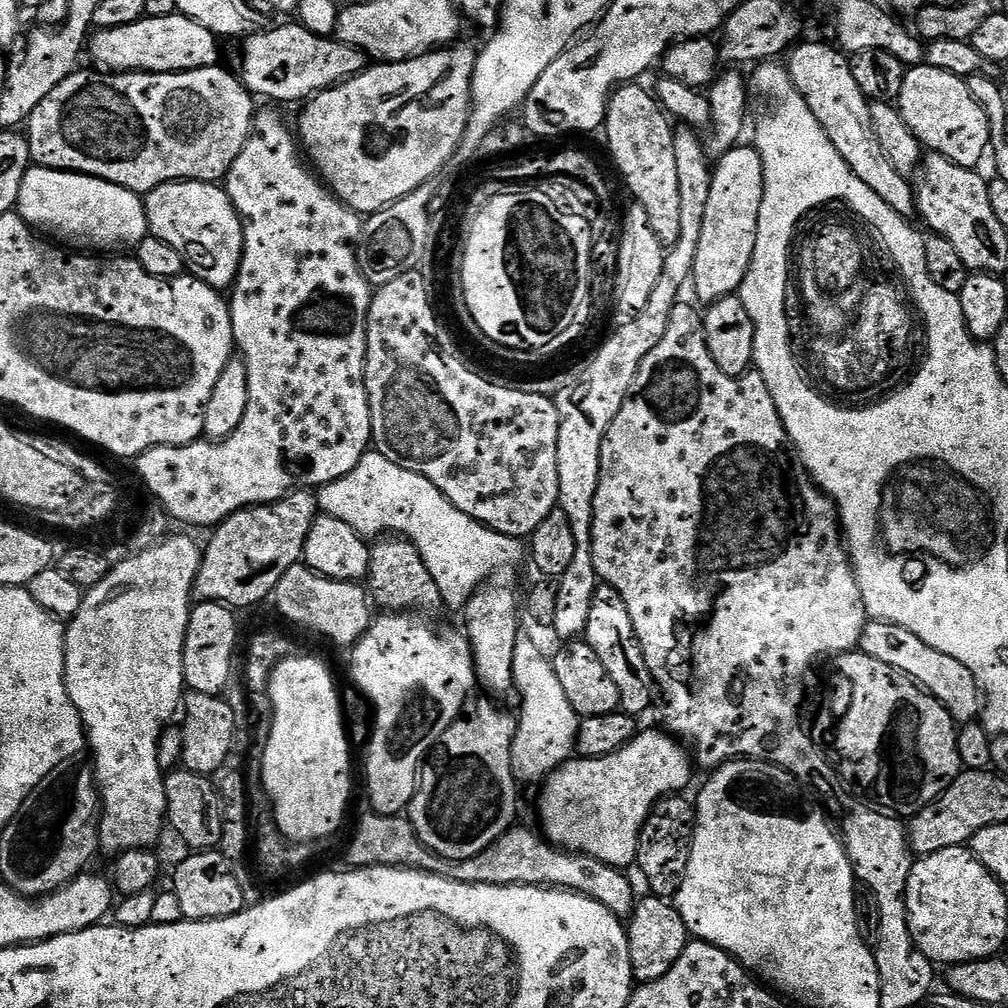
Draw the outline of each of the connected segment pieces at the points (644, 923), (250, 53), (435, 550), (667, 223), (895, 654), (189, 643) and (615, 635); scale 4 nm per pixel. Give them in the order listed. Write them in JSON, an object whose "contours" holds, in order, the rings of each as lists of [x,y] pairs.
{"contours":[[[[651,894],[637,899],[632,915],[627,917],[628,949],[630,950],[630,966],[632,978],[637,985],[649,984],[674,966],[678,958],[682,958],[682,950],[690,942],[690,933],[686,922],[682,922],[680,912],[667,899]]],[[[299,22],[284,24],[269,32],[259,30],[249,35],[243,44],[244,53],[240,56],[238,69],[240,81],[253,97],[265,96],[268,99],[265,101],[279,102],[281,105],[292,104],[295,100],[307,101],[318,92],[343,84],[370,64],[370,57],[366,53],[346,46],[335,38],[314,34]]],[[[369,450],[365,452],[358,466],[350,470],[342,478],[329,484],[321,484],[316,492],[316,507],[321,513],[330,518],[338,518],[338,522],[346,522],[350,530],[365,538],[380,538],[385,534],[395,534],[397,537],[408,540],[416,547],[418,554],[422,554],[422,562],[426,562],[426,570],[430,570],[430,578],[438,582],[440,599],[445,605],[456,610],[463,609],[468,599],[480,589],[483,584],[489,583],[499,568],[512,564],[515,560],[525,559],[526,548],[515,536],[498,534],[490,530],[482,522],[470,518],[470,514],[462,514],[458,506],[454,506],[430,482],[430,478],[422,478],[422,474],[414,474],[410,470],[402,470],[402,466],[394,466],[390,458],[381,452]]],[[[636,82],[619,85],[608,98],[608,115],[606,129],[608,128],[608,148],[612,151],[612,160],[616,163],[618,171],[624,175],[624,184],[632,191],[632,200],[646,210],[646,218],[650,222],[650,230],[658,234],[658,242],[665,249],[672,248],[678,242],[681,224],[681,195],[678,188],[677,159],[674,156],[673,121],[667,112],[660,106],[659,100],[651,91],[648,92]]],[[[872,620],[862,630],[859,651],[870,654],[870,658],[878,658],[878,662],[886,662],[886,666],[894,666],[894,670],[916,681],[925,692],[931,692],[957,725],[963,726],[971,720],[981,719],[982,689],[976,683],[974,674],[966,670],[966,666],[962,666],[958,658],[950,658],[950,654],[942,654],[942,650],[926,646],[926,642],[918,638],[918,634],[910,634],[910,630],[885,620]]],[[[200,602],[189,611],[188,633],[184,639],[184,682],[191,691],[215,696],[223,693],[233,679],[232,659],[236,656],[237,613],[226,604]]],[[[601,583],[593,596],[589,621],[585,624],[583,639],[598,654],[602,666],[606,666],[606,674],[618,686],[620,699],[619,711],[627,716],[640,718],[640,715],[654,704],[654,685],[652,675],[646,666],[646,658],[642,654],[642,646],[636,637],[634,622],[630,622],[630,614],[626,610],[626,602],[622,602],[622,594],[609,584]]]]}

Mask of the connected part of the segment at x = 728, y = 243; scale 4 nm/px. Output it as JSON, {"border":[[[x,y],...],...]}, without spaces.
{"border":[[[744,147],[731,148],[725,156],[719,157],[711,173],[706,219],[702,222],[702,238],[698,238],[698,254],[694,254],[690,281],[690,288],[696,291],[695,299],[704,306],[739,293],[754,258],[754,246],[758,242],[758,210],[764,193],[764,171],[762,158],[755,147]]]}

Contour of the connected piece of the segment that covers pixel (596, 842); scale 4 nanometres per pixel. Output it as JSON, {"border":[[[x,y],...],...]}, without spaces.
{"border":[[[641,731],[629,744],[622,745],[617,752],[609,756],[599,756],[593,760],[587,758],[569,759],[567,764],[560,765],[551,776],[543,781],[542,787],[544,787],[544,793],[540,796],[540,820],[544,823],[544,828],[542,827],[543,835],[552,845],[570,852],[578,852],[581,856],[598,858],[598,862],[608,864],[612,868],[624,870],[627,869],[627,864],[630,864],[630,866],[636,864],[636,851],[638,850],[638,842],[640,841],[640,832],[644,829],[645,822],[648,821],[652,807],[666,796],[683,793],[685,791],[684,787],[692,780],[692,768],[694,769],[693,761],[690,759],[689,749],[682,746],[681,741],[673,738],[667,731],[659,731],[660,732]]]}

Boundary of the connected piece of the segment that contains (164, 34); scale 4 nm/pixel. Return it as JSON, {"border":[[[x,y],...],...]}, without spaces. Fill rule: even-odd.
{"border":[[[181,14],[167,16],[166,18],[150,18],[145,16],[138,22],[130,22],[130,26],[117,28],[101,28],[91,37],[87,45],[87,55],[92,55],[92,60],[97,69],[105,74],[114,72],[189,72],[199,68],[210,68],[221,63],[221,41],[218,37],[200,25]]]}

